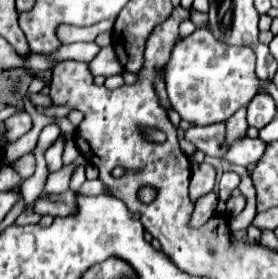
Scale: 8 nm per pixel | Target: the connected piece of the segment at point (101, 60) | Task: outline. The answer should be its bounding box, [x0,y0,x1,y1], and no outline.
[89,44,124,78]

